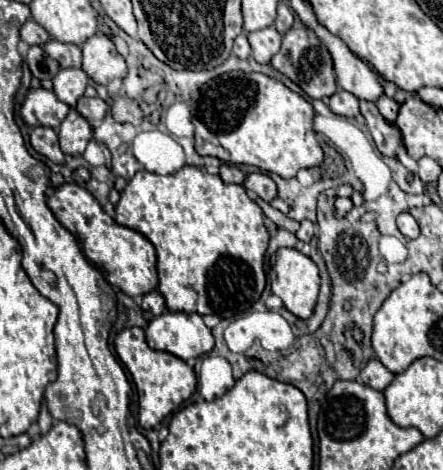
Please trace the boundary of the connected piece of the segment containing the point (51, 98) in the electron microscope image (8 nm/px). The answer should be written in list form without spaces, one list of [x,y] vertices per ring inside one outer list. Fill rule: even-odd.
[[[43,87],[29,89],[19,109],[21,119],[27,125],[43,125],[51,129],[57,129],[67,113],[69,113],[69,107],[61,103],[53,91],[47,91]]]

